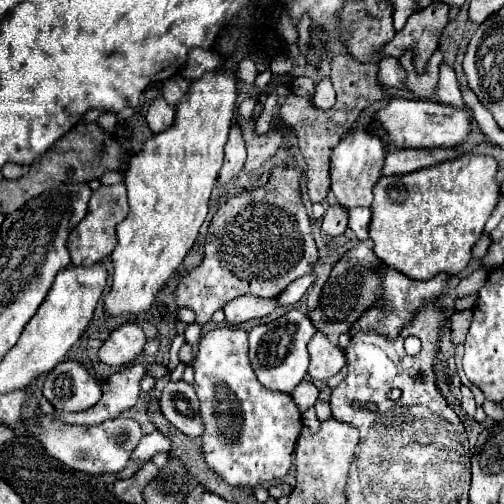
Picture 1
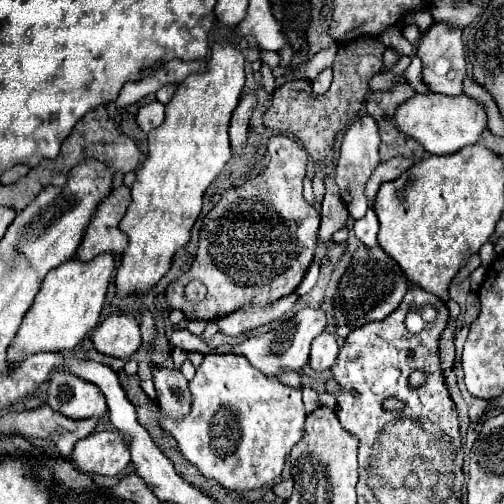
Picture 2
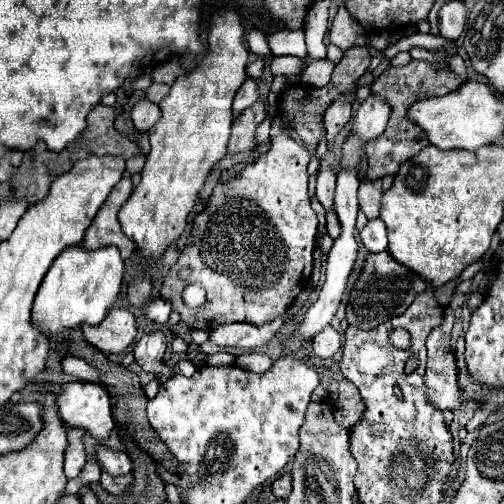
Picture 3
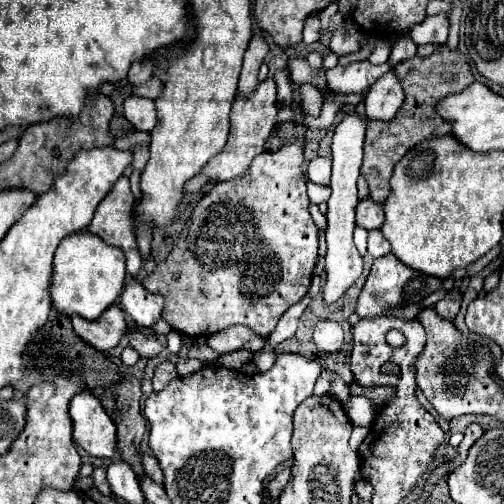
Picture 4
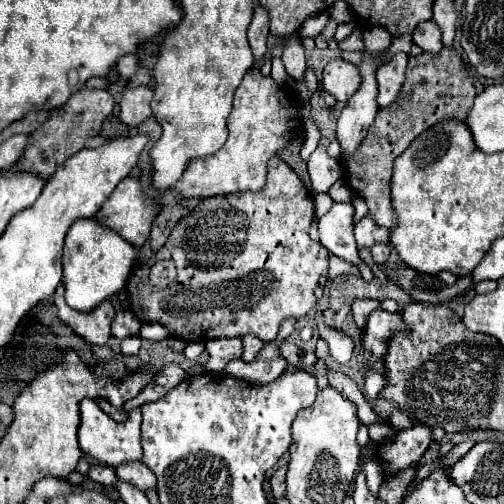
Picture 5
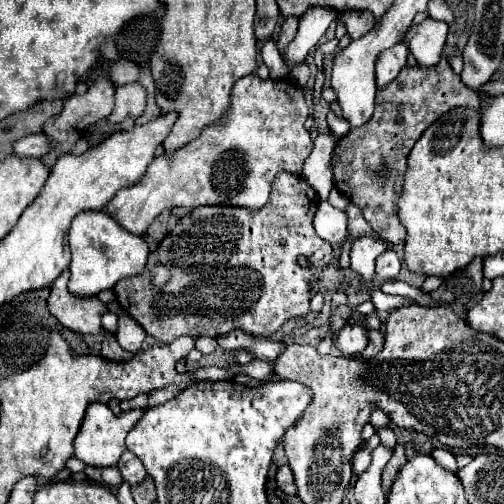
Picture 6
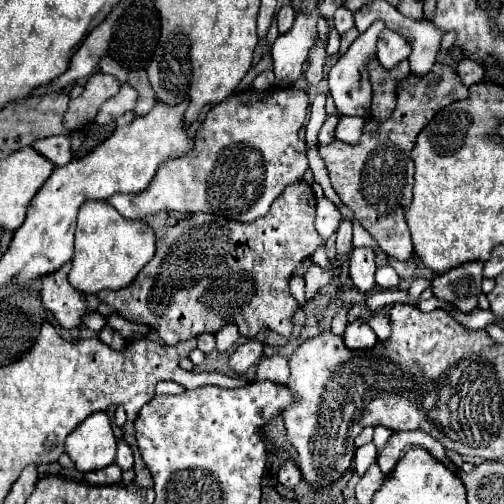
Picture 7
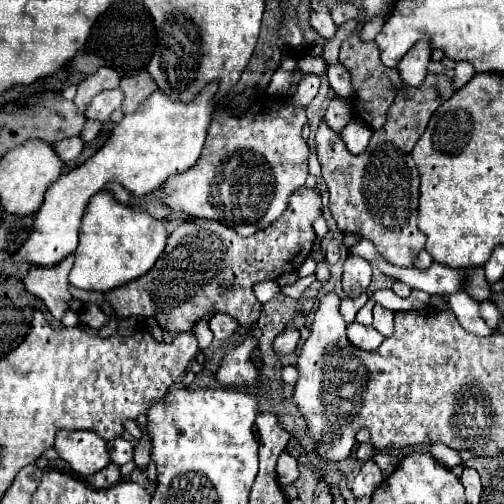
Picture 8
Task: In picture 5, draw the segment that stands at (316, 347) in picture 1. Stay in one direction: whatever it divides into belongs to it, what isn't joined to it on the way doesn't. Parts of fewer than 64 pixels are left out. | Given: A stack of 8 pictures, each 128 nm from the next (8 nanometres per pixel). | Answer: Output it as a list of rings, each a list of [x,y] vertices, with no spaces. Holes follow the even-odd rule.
[[[318,320],[318,336],[328,344],[330,348],[330,356],[340,362],[346,364],[352,356],[354,350],[354,342],[350,336],[346,336],[342,330],[336,330],[332,326],[326,326],[324,320]]]

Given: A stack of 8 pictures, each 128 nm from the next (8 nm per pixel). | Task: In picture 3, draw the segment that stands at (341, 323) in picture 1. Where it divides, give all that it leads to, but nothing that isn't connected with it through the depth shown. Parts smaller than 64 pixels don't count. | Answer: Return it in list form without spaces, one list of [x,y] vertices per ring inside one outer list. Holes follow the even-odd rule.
[[[386,250],[378,254],[368,254],[360,278],[350,290],[350,300],[346,304],[346,320],[350,326],[358,326],[362,330],[376,328],[384,320],[400,316],[426,286],[428,284],[416,272],[398,264]]]

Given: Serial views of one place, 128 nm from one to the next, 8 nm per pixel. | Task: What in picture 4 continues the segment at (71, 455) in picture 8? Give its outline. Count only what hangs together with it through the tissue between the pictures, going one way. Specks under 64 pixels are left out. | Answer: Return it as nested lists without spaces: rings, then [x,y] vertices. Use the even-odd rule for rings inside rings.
[[[82,390],[72,396],[68,414],[72,418],[74,442],[78,442],[88,454],[112,458],[118,452],[116,424],[90,390]],[[142,454],[142,464],[144,464],[144,470],[148,476],[152,476],[152,480],[156,480],[156,484],[164,484],[164,474],[160,470],[160,464],[156,458],[150,458],[148,454]]]

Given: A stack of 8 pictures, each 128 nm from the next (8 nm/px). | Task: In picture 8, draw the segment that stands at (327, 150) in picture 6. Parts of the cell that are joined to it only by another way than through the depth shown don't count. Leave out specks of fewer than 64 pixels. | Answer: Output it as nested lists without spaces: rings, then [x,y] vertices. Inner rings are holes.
[[[334,98],[332,104],[328,106],[326,114],[324,114],[324,122],[326,122],[328,128],[332,128],[334,132],[342,132],[342,128],[350,122],[350,118],[352,118],[350,106],[348,106],[344,100],[340,100],[340,98]]]

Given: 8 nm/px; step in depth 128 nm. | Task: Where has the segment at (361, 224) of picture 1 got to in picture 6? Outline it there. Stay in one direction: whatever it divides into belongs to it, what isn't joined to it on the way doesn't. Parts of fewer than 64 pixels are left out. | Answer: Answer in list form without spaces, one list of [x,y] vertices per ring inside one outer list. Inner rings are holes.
[[[386,250],[376,258],[376,274],[384,280],[392,280],[396,278],[396,274],[400,272],[400,258],[396,256],[394,250]]]

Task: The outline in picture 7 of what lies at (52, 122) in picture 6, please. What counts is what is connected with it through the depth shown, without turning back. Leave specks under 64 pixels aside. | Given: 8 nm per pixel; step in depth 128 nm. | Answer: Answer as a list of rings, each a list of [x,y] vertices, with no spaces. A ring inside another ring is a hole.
[[[94,74],[86,86],[84,92],[76,98],[70,100],[68,112],[64,114],[64,128],[68,128],[68,132],[80,130],[84,124],[90,124],[94,120],[94,116],[98,114],[100,106],[104,104],[104,100],[112,98],[116,92],[120,90],[120,82],[110,76],[110,74]]]

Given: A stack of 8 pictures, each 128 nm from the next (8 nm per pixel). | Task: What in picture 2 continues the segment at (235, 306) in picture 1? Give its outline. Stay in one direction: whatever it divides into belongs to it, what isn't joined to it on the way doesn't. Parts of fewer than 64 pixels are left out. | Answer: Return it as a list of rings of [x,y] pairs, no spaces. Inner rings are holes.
[[[288,294],[288,296],[276,300],[274,304],[266,306],[266,308],[248,304],[248,306],[238,308],[236,312],[230,312],[224,318],[220,318],[218,326],[220,326],[220,330],[224,334],[238,336],[238,334],[242,334],[246,330],[252,330],[252,328],[258,328],[262,324],[268,324],[272,320],[282,318],[288,310],[292,310],[292,306],[296,304],[296,300],[298,300],[296,294]]]

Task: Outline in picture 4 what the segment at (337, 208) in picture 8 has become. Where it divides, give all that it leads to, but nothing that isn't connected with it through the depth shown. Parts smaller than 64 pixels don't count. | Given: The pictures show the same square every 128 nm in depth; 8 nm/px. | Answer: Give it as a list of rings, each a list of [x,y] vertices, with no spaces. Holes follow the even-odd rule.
[[[446,44],[440,46],[440,50],[436,50],[432,56],[428,58],[420,58],[414,56],[410,60],[404,60],[400,64],[394,66],[394,74],[400,80],[406,100],[400,106],[400,110],[396,112],[396,116],[388,122],[368,122],[368,130],[366,130],[366,142],[364,142],[364,164],[362,164],[362,174],[368,180],[370,186],[370,196],[376,202],[384,202],[390,194],[390,176],[394,170],[394,164],[416,144],[420,144],[426,138],[436,136],[446,136],[450,134],[450,124],[442,118],[436,116],[434,108],[436,104],[448,96],[448,94],[456,94],[462,88],[466,88],[468,84],[474,82],[474,76],[470,72],[468,62],[464,60],[464,56],[458,50],[450,50]]]

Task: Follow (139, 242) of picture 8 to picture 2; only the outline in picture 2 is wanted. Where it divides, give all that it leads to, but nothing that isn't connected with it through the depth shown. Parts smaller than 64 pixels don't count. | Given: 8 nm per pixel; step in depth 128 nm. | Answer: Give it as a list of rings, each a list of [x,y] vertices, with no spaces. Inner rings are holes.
[[[100,254],[96,256],[96,260],[90,262],[80,262],[76,258],[68,260],[48,272],[36,296],[36,304],[28,310],[28,316],[24,316],[24,324],[18,330],[18,336],[8,346],[8,364],[16,368],[16,364],[36,352],[72,350],[86,336],[86,332],[90,332],[98,324],[112,270],[114,256]]]

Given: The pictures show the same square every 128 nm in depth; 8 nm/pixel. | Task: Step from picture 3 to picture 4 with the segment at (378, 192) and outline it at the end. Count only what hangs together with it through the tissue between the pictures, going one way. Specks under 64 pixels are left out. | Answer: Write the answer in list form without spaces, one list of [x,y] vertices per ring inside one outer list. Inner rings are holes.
[[[370,196],[360,200],[356,206],[356,224],[366,230],[380,228],[384,224],[384,204],[374,202]]]

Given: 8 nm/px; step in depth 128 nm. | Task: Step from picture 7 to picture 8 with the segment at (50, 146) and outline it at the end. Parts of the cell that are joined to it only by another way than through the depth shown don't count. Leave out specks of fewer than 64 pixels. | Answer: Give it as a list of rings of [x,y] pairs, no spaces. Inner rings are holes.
[[[76,136],[76,138],[64,138],[64,140],[56,142],[56,144],[52,144],[54,152],[58,154],[58,158],[60,158],[62,162],[68,162],[68,160],[76,158],[76,156],[80,154],[82,146],[84,146],[84,142],[82,142],[80,136]]]

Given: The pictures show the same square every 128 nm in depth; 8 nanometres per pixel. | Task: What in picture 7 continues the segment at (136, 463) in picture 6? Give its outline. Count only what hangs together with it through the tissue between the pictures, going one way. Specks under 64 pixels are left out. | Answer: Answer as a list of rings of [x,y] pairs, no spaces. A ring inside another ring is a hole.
[[[120,440],[118,442],[118,454],[116,454],[116,464],[122,468],[122,470],[130,470],[134,466],[134,456],[132,456],[132,450],[130,446]]]

